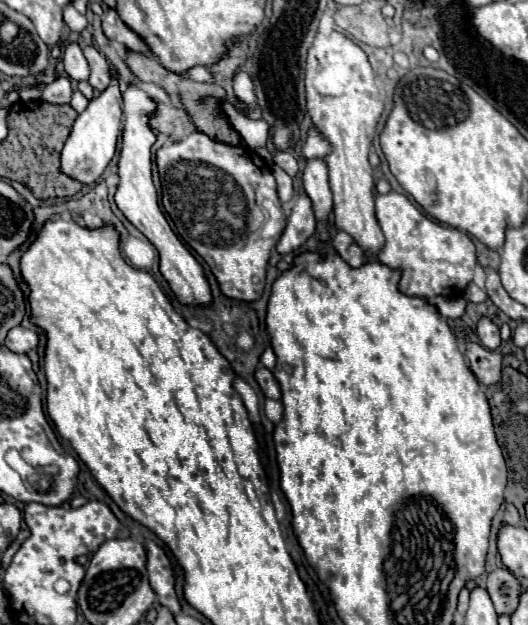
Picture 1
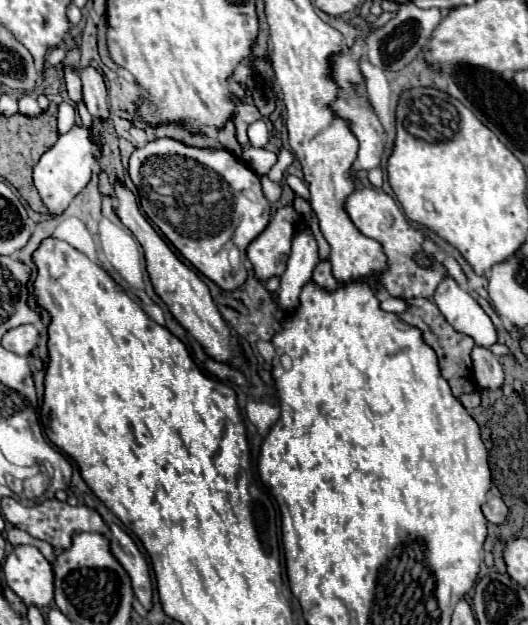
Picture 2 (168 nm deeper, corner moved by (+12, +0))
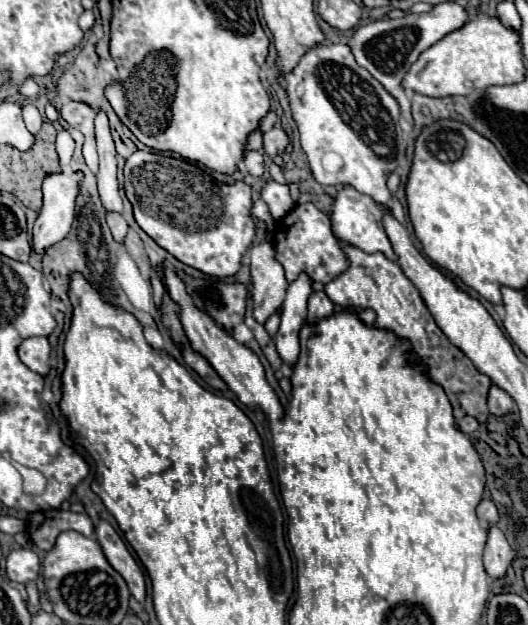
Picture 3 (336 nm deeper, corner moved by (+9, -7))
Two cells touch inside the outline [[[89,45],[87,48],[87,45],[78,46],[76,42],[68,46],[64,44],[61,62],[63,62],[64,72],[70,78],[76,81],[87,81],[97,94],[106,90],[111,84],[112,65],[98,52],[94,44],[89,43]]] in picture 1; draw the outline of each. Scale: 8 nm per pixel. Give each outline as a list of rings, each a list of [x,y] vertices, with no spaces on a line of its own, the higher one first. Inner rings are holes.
[[[72,42],[68,46],[64,44],[62,48],[61,62],[63,62],[64,72],[76,81],[88,81],[90,68],[83,54],[82,44],[78,46],[76,42]]]
[[[89,43],[90,46],[83,46],[83,54],[86,57],[86,61],[89,64],[90,75],[88,77],[88,83],[94,88],[95,93],[103,92],[108,88],[108,85],[111,84],[112,74],[111,69],[112,65],[106,57],[95,48],[95,45]]]

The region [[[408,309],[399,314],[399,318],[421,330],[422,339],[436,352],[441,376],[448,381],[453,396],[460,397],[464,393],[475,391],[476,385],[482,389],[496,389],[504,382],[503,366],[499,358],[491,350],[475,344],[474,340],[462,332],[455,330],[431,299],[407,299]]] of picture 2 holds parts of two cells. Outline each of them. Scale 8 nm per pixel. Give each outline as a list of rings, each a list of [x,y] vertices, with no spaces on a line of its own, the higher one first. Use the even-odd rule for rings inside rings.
[[[412,298],[407,299],[408,309],[399,314],[399,318],[421,330],[422,339],[436,352],[437,363],[439,363],[441,376],[448,381],[453,396],[460,397],[464,393],[475,391],[476,383],[474,371],[472,371],[471,350],[475,342],[470,336],[455,330],[431,299]]]
[[[475,344],[471,350],[475,383],[482,389],[496,389],[504,382],[503,366],[491,350]]]

